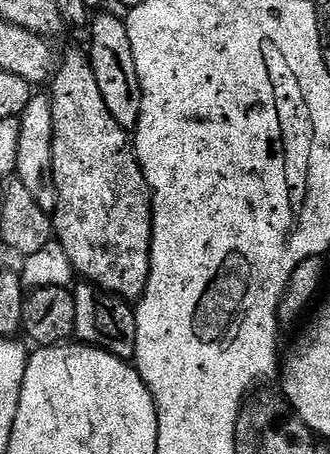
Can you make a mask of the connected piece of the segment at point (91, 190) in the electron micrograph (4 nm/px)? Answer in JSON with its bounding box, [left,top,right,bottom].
[49,51,153,301]

